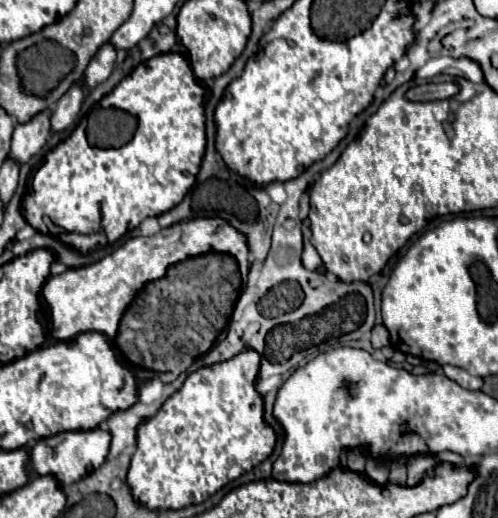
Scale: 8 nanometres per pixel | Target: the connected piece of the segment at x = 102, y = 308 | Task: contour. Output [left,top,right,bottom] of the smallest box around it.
[43,218,249,340]

